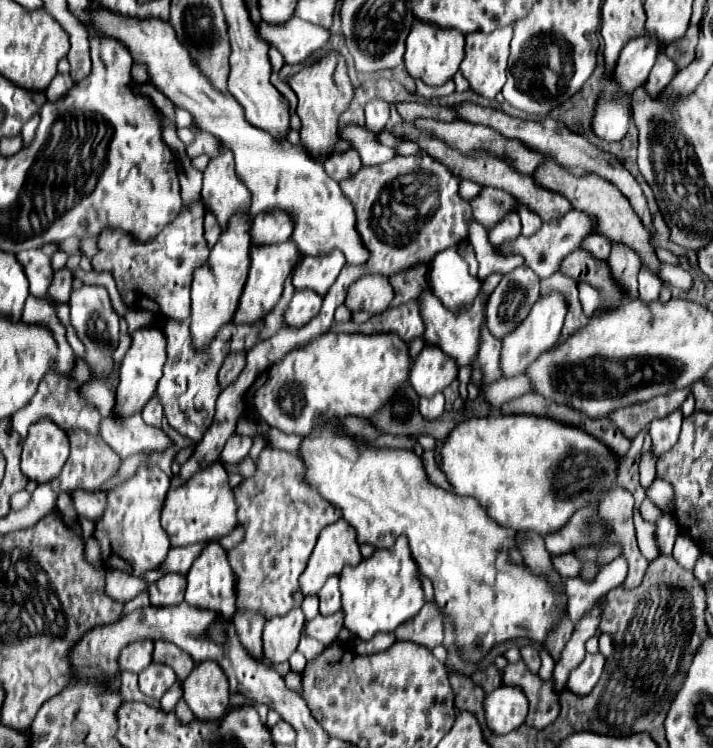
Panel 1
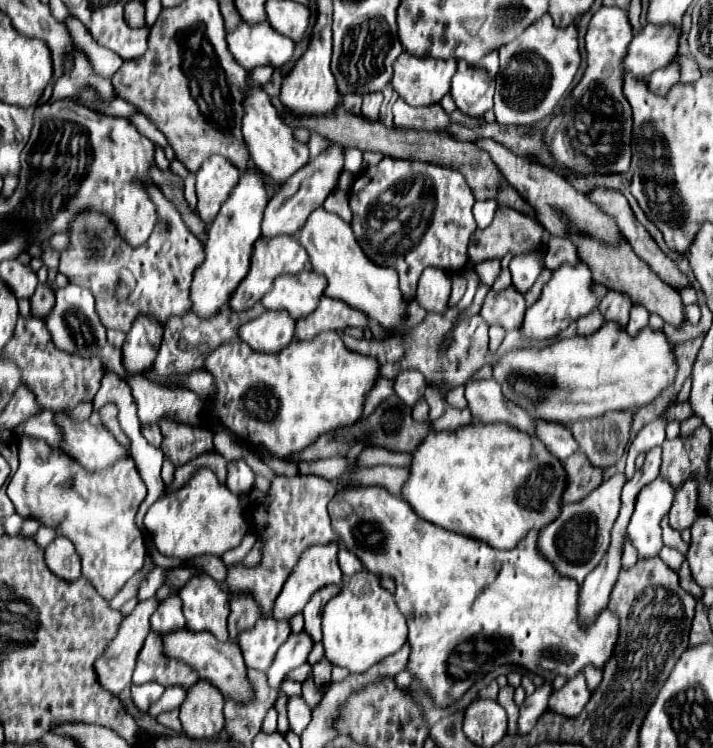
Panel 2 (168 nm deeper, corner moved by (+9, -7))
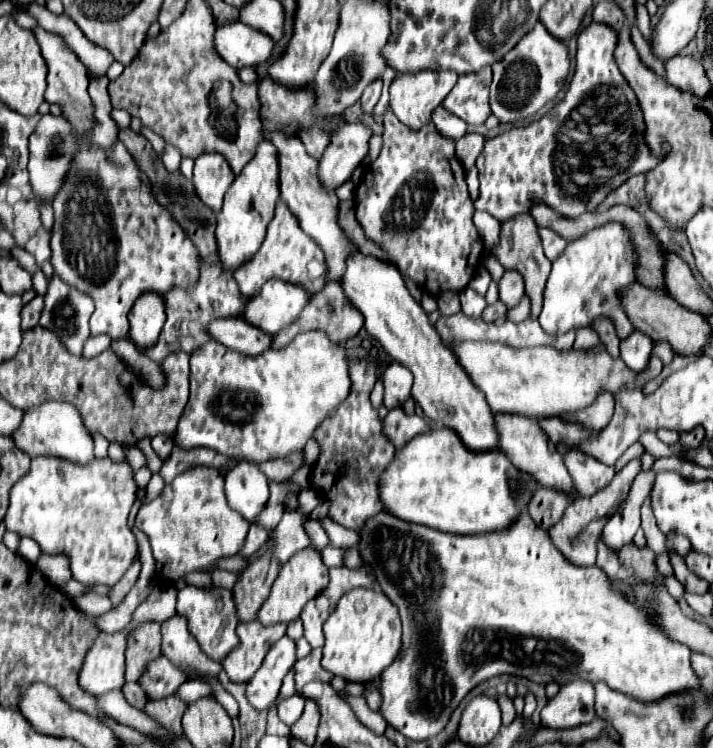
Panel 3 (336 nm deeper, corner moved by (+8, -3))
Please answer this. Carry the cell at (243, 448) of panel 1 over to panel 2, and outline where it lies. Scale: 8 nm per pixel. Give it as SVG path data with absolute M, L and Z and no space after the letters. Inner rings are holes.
M243 460L229 462L227 470L229 470L227 486L229 486L229 490L233 490L233 494L247 494L253 490L255 474Z

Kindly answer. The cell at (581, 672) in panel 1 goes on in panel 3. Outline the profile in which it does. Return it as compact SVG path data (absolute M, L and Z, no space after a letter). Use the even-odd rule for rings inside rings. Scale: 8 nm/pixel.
M582 680L560 686L560 692L542 708L542 724L548 728L574 728L594 718L594 686Z

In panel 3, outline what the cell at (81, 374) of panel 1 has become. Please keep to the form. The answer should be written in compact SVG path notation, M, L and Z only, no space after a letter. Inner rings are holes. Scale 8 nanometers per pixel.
M124 446L124 454L126 454L126 460L130 462L130 466L134 470L146 466L146 458L144 458L144 454L136 446Z

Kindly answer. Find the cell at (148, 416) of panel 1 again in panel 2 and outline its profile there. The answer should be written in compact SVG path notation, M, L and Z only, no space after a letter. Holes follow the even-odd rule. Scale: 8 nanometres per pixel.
M143 426L143 428L141 428L141 432L143 432L143 436L147 438L147 442L149 442L151 446L155 446L155 448L159 448L159 446L161 446L163 436L161 436L159 426Z

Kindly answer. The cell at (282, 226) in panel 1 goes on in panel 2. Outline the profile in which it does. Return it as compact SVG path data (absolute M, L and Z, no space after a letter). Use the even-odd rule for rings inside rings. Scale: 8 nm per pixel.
M329 146L279 188L279 192L269 200L265 208L263 236L279 236L279 234L295 236L305 226L309 214L317 210L325 202L325 198L335 190L337 180L343 172L343 152L345 152L343 146Z

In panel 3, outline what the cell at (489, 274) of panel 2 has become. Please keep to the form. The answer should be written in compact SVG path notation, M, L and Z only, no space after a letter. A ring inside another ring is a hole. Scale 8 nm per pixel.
M478 270L476 272L476 276L470 280L470 288L474 288L478 294L486 294L486 290L488 290L488 284L492 282L492 278L490 278L490 272L488 270Z

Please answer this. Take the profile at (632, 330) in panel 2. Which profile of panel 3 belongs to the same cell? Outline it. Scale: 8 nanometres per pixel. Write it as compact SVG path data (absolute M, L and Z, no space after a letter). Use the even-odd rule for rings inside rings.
M634 330L634 334L630 334L630 338L624 338L620 342L620 358L626 362L628 368L640 372L644 370L644 366L648 364L652 352L652 342L650 338L646 338L646 334Z

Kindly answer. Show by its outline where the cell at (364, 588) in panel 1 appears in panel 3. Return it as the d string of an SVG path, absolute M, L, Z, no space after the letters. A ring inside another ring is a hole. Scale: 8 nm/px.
M366 588L350 590L334 614L324 622L324 656L322 666L338 676L348 678L350 682L370 682L382 674L386 666L398 656L402 648L402 626L398 618L398 608L386 598L384 592L374 592Z

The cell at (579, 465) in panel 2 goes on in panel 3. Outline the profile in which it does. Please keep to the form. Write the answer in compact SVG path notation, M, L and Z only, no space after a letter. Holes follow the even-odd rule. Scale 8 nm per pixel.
M538 488L534 490L534 496L532 496L532 502L528 506L528 512L532 516L532 520L542 526L544 530L548 530L550 526L554 526L566 506L570 504L570 494L558 494L556 490L546 490L546 488Z

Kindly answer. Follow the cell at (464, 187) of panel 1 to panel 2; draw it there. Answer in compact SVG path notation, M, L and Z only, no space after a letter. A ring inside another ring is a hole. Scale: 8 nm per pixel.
M493 200L475 202L475 206L473 206L473 216L475 216L477 228L487 228L489 222L493 222L495 210L497 210L497 202L493 202Z

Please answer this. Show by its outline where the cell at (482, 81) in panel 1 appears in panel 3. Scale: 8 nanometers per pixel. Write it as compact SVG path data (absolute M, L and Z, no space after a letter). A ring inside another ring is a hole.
M491 66L476 73L460 74L454 90L446 96L442 106L462 118L466 124L482 124L492 114L489 104L491 81Z

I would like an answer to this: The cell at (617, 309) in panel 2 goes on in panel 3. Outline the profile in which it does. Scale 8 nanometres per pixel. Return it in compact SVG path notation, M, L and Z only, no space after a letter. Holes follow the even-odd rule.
M596 318L596 320L592 322L592 326L596 328L600 340L606 344L610 356L616 358L616 356L618 356L620 338L618 338L618 334L616 334L616 330L614 330L614 322L610 322L610 318Z

